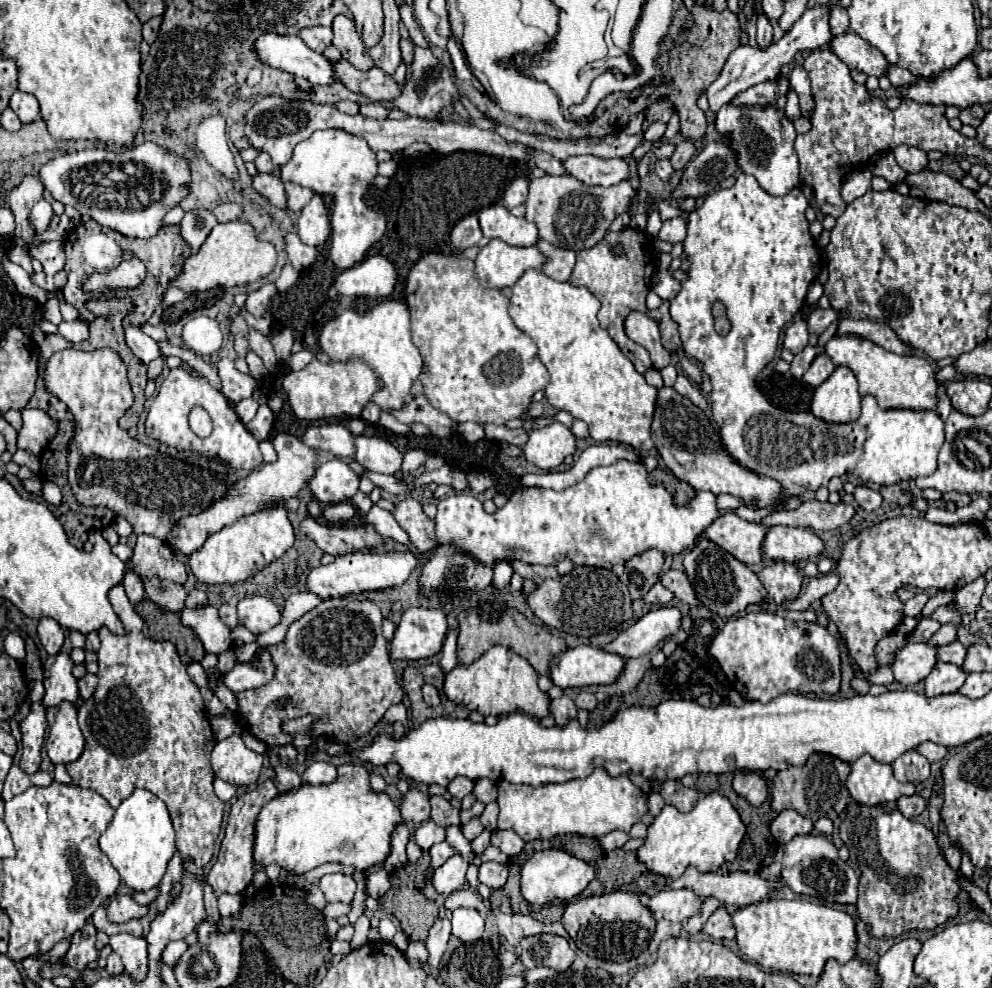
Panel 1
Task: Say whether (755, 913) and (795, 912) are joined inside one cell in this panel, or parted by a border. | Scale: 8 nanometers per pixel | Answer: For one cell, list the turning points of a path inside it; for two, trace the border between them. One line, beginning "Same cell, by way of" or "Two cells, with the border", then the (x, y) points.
Same cell, by way of (775, 904)

